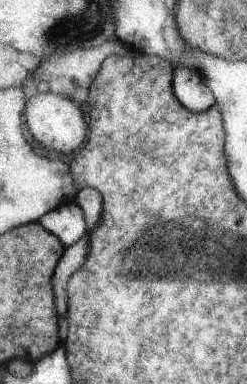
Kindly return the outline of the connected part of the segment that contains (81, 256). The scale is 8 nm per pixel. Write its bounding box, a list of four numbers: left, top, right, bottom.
[53,233,90,317]

